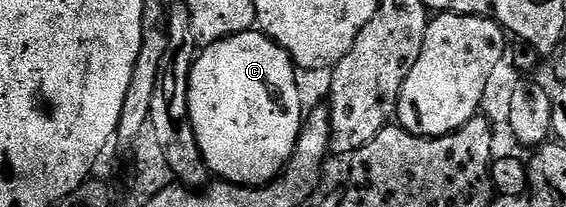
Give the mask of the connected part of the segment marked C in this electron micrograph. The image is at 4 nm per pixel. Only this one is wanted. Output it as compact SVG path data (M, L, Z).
M256 28L218 40L212 46L203 47L197 53L195 62L192 63L192 70L189 72L189 116L194 128L194 136L198 140L198 148L204 157L204 162L217 179L225 182L235 182L238 186L263 186L271 182L287 166L296 147L296 141L300 135L300 127L303 126L306 117L306 106L300 103L300 90L296 87L296 74L298 75L298 70L292 61L292 57L274 39L267 38L263 32Z

